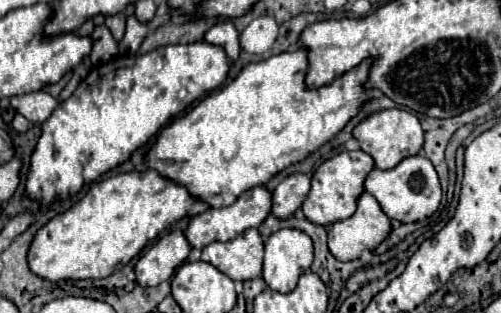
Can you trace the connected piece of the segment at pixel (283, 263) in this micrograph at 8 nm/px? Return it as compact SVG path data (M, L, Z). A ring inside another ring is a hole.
M281 229L265 241L263 279L279 293L297 287L299 277L313 263L313 241L297 229Z

